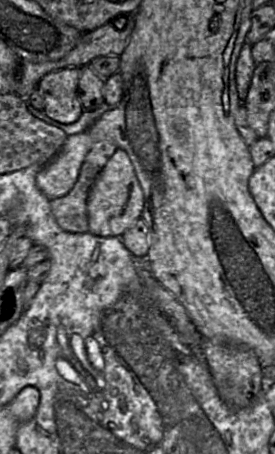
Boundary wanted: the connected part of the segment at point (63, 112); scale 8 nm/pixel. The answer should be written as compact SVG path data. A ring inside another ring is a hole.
M67 67L52 71L41 78L37 90L44 98L44 112L57 122L70 124L83 114L79 97L79 67Z

